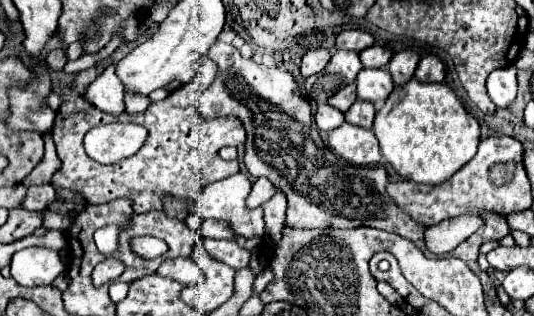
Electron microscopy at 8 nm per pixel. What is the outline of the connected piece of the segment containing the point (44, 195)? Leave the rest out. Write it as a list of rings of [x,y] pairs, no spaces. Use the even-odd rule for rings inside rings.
[[[32,185],[26,189],[22,207],[28,211],[42,211],[44,207],[54,201],[54,187],[52,185]]]

